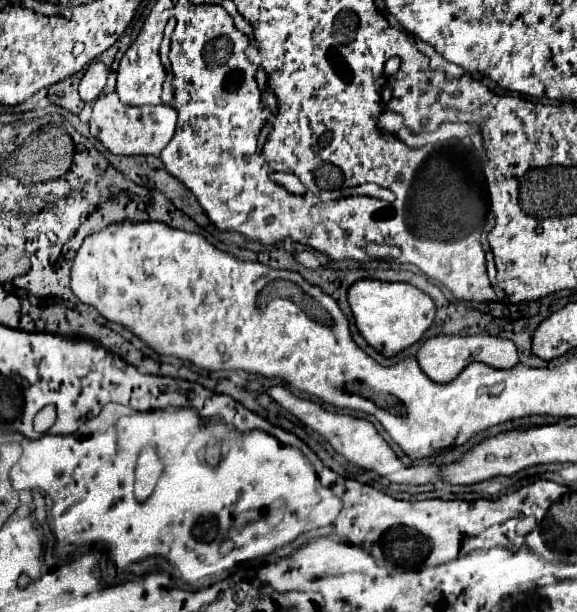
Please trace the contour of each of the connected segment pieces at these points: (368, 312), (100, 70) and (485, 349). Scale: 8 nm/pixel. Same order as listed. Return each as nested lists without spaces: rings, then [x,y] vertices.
[[[361,279],[349,289],[349,305],[359,333],[385,357],[395,357],[399,351],[417,343],[433,325],[437,311],[433,299],[409,283],[383,283],[371,279]]]
[[[93,61],[87,67],[87,71],[85,71],[85,75],[83,75],[81,83],[79,83],[79,97],[81,97],[81,101],[85,101],[85,103],[95,101],[103,93],[107,75],[109,75],[109,69],[103,63]]]
[[[439,335],[433,339],[427,339],[419,353],[417,363],[423,369],[423,373],[433,379],[435,383],[449,383],[453,381],[469,363],[479,361],[495,369],[513,369],[519,363],[519,353],[513,341],[501,339],[501,337],[489,337],[489,335],[473,335],[473,337],[461,337],[461,335]]]

